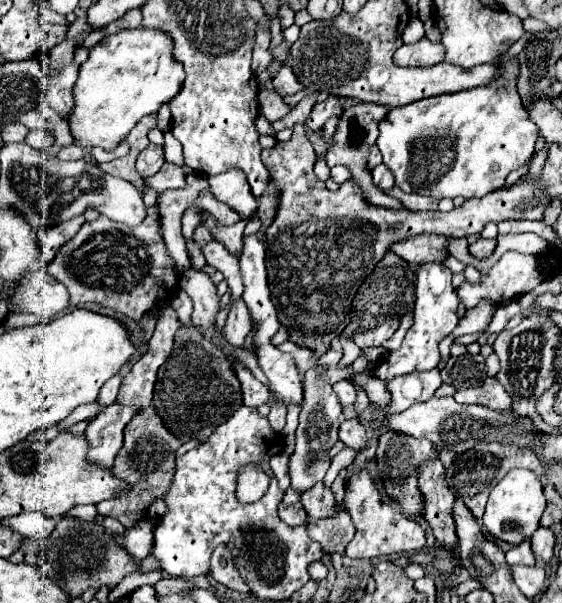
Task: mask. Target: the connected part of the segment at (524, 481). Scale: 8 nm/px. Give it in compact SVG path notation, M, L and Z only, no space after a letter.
M513 470L491 490L483 514L483 524L495 538L509 544L521 544L539 528L539 518L543 510L545 510L545 496L537 474L531 470Z

